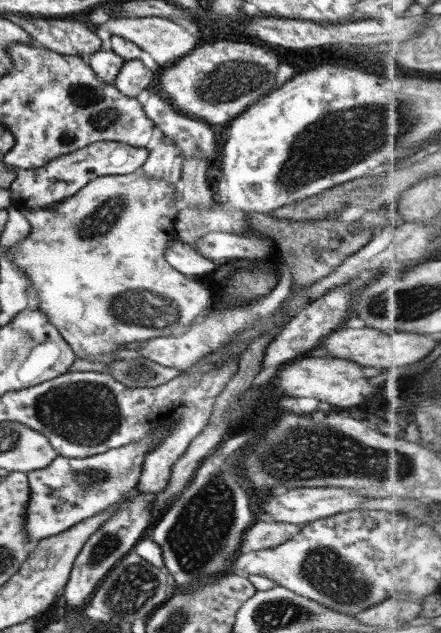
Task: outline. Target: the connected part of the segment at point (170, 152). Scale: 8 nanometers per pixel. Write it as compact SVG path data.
M165 136L150 151L147 161L142 165L140 171L150 178L163 178L174 188L180 188L179 181L184 158L181 148Z

